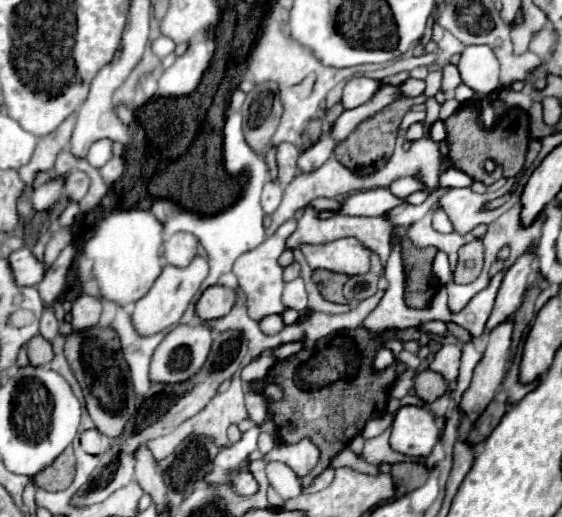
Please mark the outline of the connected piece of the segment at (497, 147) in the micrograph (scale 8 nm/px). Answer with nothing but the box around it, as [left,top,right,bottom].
[450,102,528,180]

